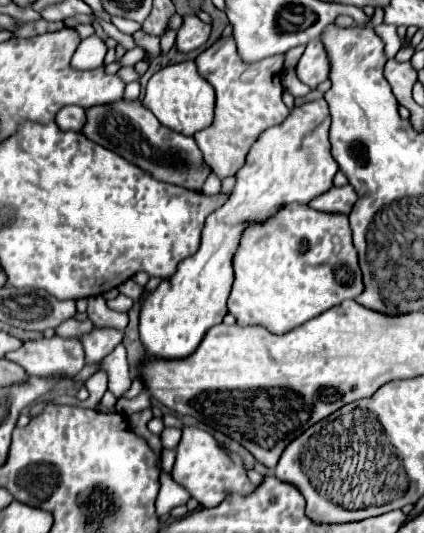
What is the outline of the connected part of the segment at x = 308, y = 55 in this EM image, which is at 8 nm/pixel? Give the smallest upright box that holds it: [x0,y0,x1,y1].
[297,40,329,90]

